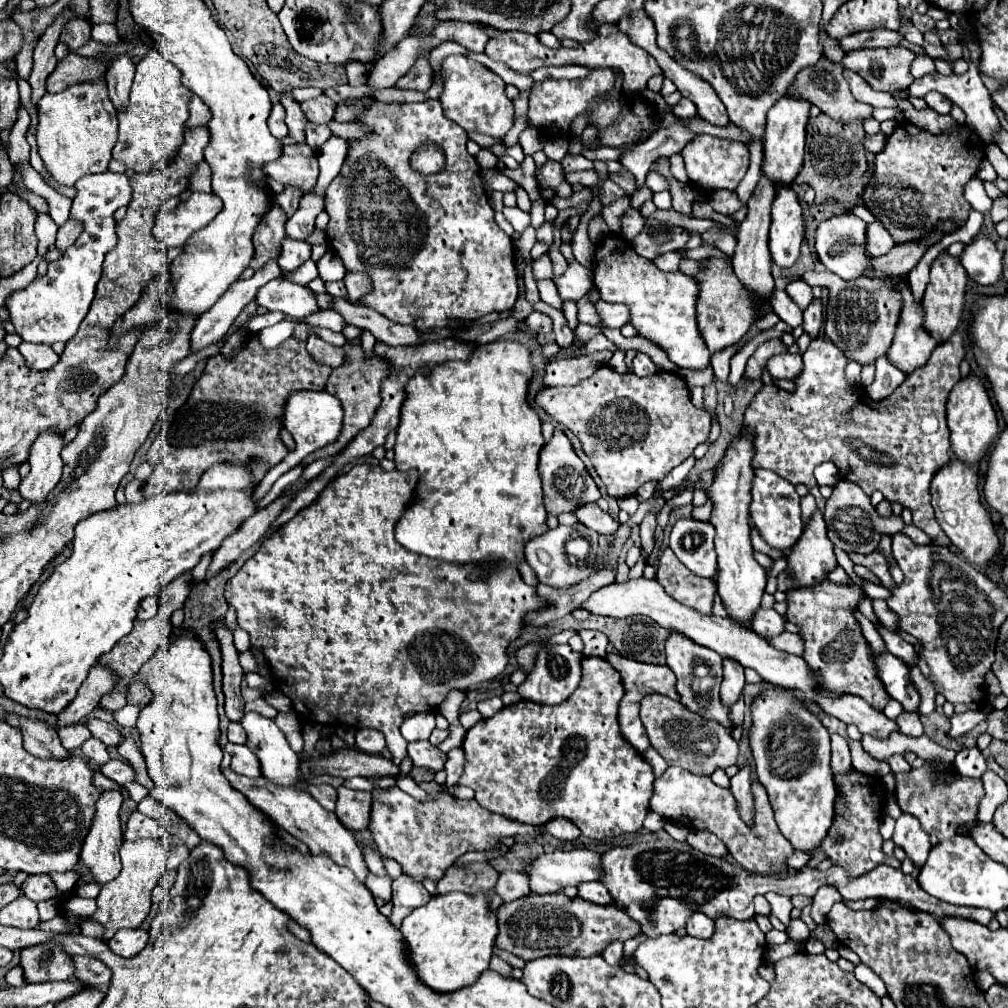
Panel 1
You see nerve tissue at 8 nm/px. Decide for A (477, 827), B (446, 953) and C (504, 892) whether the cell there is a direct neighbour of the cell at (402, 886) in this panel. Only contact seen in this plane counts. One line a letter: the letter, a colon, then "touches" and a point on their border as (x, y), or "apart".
A: touches (412, 878)
B: touches (413, 910)
C: apart

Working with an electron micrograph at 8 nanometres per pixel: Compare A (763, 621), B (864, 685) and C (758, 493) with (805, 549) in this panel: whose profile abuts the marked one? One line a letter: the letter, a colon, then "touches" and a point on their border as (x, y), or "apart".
A: apart
B: touches (809, 585)
C: touches (798, 539)

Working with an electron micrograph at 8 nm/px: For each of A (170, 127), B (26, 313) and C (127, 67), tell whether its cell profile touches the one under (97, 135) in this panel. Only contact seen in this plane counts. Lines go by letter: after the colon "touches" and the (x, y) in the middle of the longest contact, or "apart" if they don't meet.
A: touches (117, 134)
B: touches (90, 173)
C: touches (109, 96)

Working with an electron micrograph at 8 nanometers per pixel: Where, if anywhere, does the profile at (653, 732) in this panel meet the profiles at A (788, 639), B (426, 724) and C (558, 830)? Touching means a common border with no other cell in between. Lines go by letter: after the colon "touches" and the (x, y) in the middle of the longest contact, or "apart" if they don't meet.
A: apart
B: apart
C: apart

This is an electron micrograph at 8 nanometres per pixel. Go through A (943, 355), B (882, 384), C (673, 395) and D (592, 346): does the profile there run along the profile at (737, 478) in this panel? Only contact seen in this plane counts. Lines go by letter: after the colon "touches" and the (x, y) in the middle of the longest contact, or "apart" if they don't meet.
A: touches (752, 447)
B: apart
C: apart
D: apart

